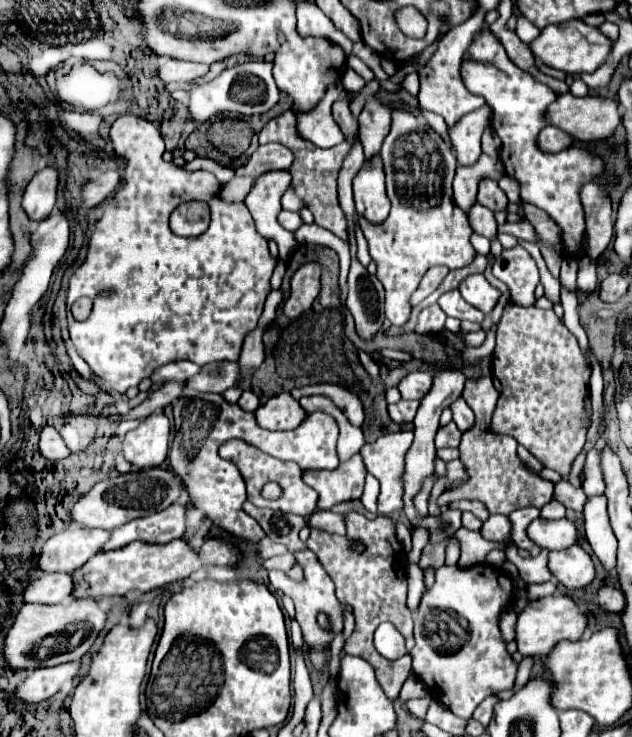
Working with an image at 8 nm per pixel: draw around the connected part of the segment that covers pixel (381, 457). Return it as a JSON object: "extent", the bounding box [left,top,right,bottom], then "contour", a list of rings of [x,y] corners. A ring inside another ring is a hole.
{"extent":[359,432,413,514],"contour":[[[395,432],[385,434],[377,438],[375,444],[365,444],[365,448],[359,452],[365,460],[367,472],[371,472],[381,482],[381,494],[379,494],[379,514],[393,514],[403,510],[401,502],[401,484],[399,476],[403,472],[403,458],[407,448],[413,442],[413,432]]]}

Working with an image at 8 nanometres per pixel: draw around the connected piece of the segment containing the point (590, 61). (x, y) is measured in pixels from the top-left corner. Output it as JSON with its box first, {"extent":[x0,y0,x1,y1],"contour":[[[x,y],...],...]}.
{"extent":[529,20,611,74],"contour":[[[567,20],[565,24],[551,24],[541,30],[541,34],[529,44],[533,56],[551,66],[555,70],[563,70],[567,74],[581,74],[581,72],[595,72],[609,56],[611,42],[593,26],[585,24],[583,20]]]}

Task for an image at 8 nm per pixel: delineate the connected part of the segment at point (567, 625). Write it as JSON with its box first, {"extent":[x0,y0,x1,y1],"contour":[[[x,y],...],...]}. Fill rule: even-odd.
{"extent":[515,594,587,656],"contour":[[[563,594],[545,596],[539,600],[533,600],[525,606],[525,610],[517,616],[515,622],[515,642],[521,656],[545,656],[559,640],[579,640],[583,630],[587,626],[585,612]]]}

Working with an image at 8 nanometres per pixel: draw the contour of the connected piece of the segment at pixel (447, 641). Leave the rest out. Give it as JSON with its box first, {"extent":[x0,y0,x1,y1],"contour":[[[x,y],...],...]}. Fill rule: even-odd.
{"extent":[411,564,517,718],"contour":[[[477,564],[471,568],[459,566],[441,566],[435,570],[435,584],[425,590],[419,608],[415,612],[415,646],[411,650],[413,656],[413,672],[419,676],[433,698],[447,706],[459,718],[471,718],[473,710],[491,694],[513,688],[517,664],[505,650],[505,642],[499,632],[499,614],[509,604],[513,596],[513,582],[509,576],[505,578],[497,568]]]}

